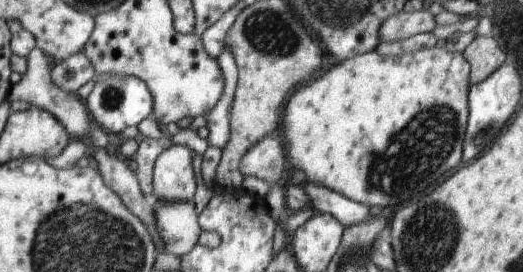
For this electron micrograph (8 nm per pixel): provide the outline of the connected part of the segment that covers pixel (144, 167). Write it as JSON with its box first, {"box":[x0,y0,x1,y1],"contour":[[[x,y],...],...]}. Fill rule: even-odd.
{"box":[133,135,172,194],"contour":[[[169,135],[161,137],[161,139],[150,139],[141,137],[139,140],[139,149],[135,152],[133,158],[137,162],[136,175],[141,185],[143,194],[153,192],[154,182],[154,165],[155,161],[166,152],[172,143]]]}

